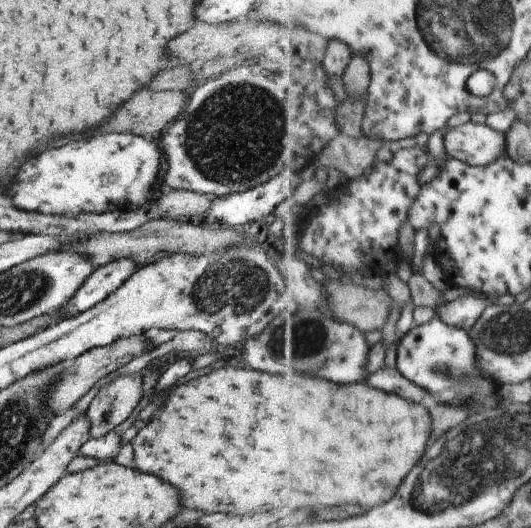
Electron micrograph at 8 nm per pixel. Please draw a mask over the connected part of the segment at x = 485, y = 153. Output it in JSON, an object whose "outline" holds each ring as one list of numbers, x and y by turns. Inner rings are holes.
{"outline":[[469,121,458,127,448,128,446,147,448,154,453,159,465,161,473,166,489,166,489,164,493,164,501,155,505,154,508,147,508,138,507,134,498,131,487,122,477,124]]}

